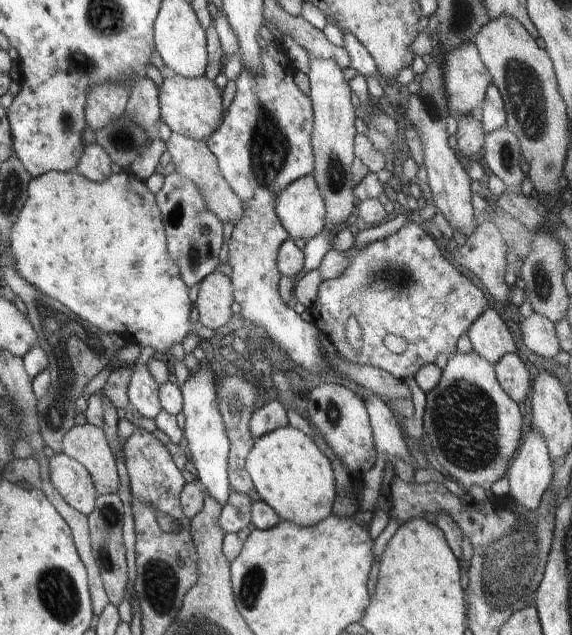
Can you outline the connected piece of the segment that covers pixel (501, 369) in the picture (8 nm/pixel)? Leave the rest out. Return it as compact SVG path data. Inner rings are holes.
M516 353L505 354L494 368L504 392L522 407L520 402L523 403L524 398L529 396L532 383L524 361Z

